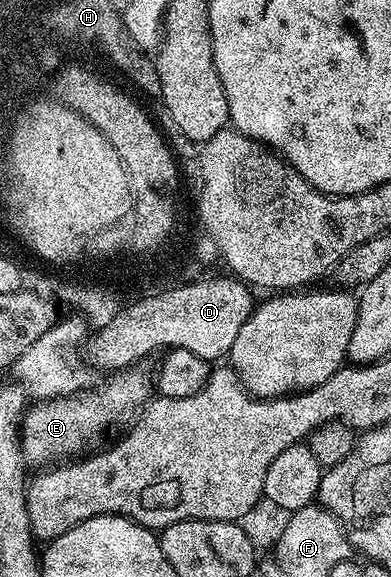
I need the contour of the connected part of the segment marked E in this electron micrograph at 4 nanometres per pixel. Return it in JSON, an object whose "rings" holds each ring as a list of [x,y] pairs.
{"rings":[[[140,368],[117,370],[109,378],[112,379],[102,383],[100,390],[92,388],[72,397],[40,400],[29,405],[22,423],[24,457],[29,463],[37,462],[37,467],[44,468],[69,456],[83,455],[91,442],[98,441],[107,432],[111,422],[118,421],[127,410],[143,407],[154,390],[149,375],[147,378]]]}

